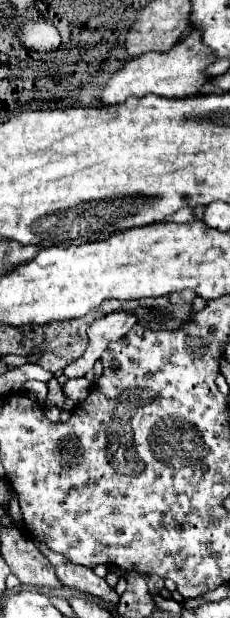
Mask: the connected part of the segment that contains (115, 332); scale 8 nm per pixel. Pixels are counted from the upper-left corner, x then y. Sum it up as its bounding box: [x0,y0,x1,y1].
[63,309,137,379]

